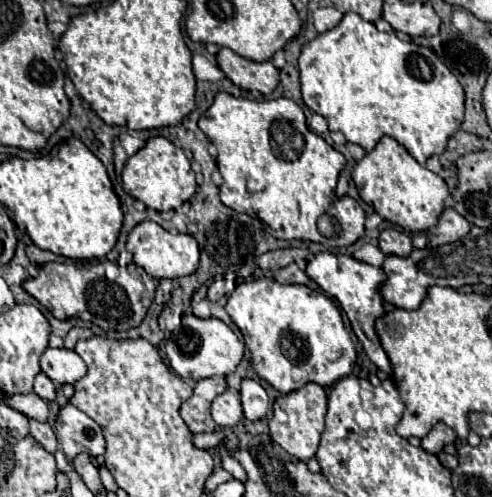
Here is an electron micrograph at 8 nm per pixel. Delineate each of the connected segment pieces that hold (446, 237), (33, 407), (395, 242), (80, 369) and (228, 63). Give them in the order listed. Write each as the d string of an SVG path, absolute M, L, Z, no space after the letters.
M446 208L440 216L440 222L428 232L430 246L438 248L442 244L452 244L470 232L468 220L464 220L454 208Z
M34 392L32 394L20 394L20 396L12 396L10 400L6 400L8 406L16 408L18 412L24 412L28 418L34 418L38 422L46 422L48 420L48 404L36 396Z
M386 228L380 234L380 242L378 242L380 250L388 256L388 254L396 254L396 256L408 256L414 246L412 246L412 238L406 232L400 232L396 228Z
M46 348L40 358L42 372L56 384L74 384L86 374L84 360L66 348Z
M222 48L216 54L216 60L218 60L220 70L238 88L258 90L260 94L270 94L280 82L278 70L274 68L272 62L252 62L252 60L238 56L230 48Z

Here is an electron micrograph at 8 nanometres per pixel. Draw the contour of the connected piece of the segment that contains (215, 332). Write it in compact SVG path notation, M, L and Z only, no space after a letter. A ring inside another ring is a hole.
M184 316L182 328L178 332L174 332L172 338L166 342L166 356L178 376L182 376L186 380L188 378L202 380L202 378L232 374L244 356L244 344L218 318L202 320L196 316Z

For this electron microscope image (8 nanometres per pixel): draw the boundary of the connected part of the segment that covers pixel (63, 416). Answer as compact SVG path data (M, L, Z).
M66 404L60 408L54 428L60 440L60 448L68 460L80 452L88 452L90 456L104 454L102 428L76 406Z

